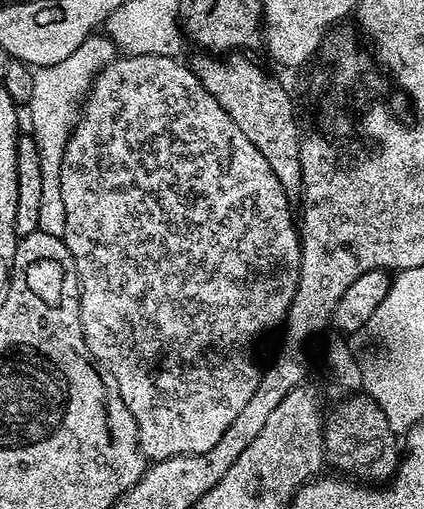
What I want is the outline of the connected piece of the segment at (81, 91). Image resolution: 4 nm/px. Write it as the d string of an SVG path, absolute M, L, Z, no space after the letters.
M105 33L89 35L79 49L75 49L63 61L55 65L39 67L33 71L35 85L27 104L33 140L39 145L39 165L43 171L43 193L39 208L37 230L51 233L51 237L62 237L67 229L67 213L63 209L61 188L61 166L67 141L77 126L82 102L89 94L89 86L97 74L113 62L115 46Z

